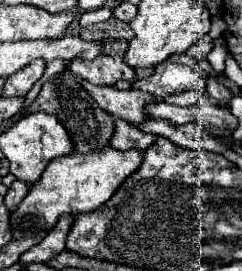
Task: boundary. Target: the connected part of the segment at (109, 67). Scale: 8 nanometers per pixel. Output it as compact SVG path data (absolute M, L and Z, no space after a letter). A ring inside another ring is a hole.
M106 40L102 42L104 54L94 60L76 58L68 64L68 70L82 76L92 84L114 84L116 80L134 80L134 70L124 64L122 54L128 46L128 40Z

